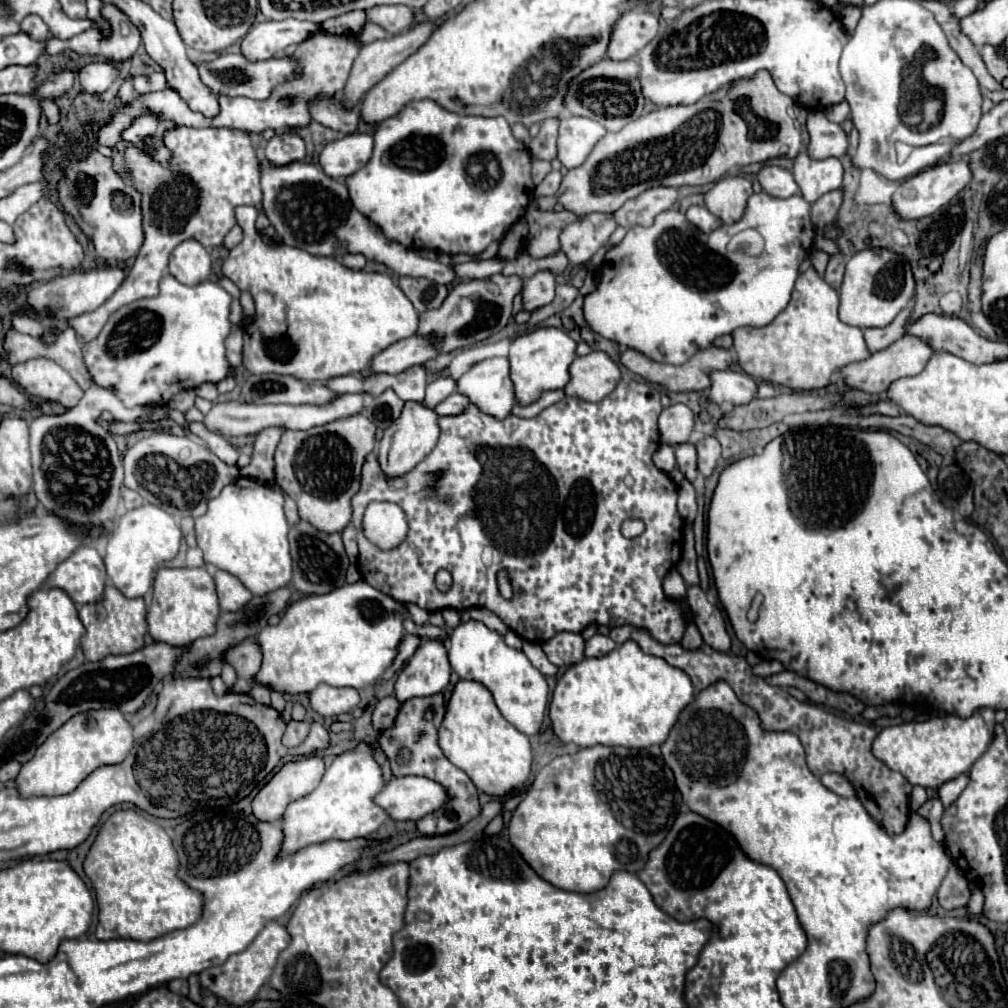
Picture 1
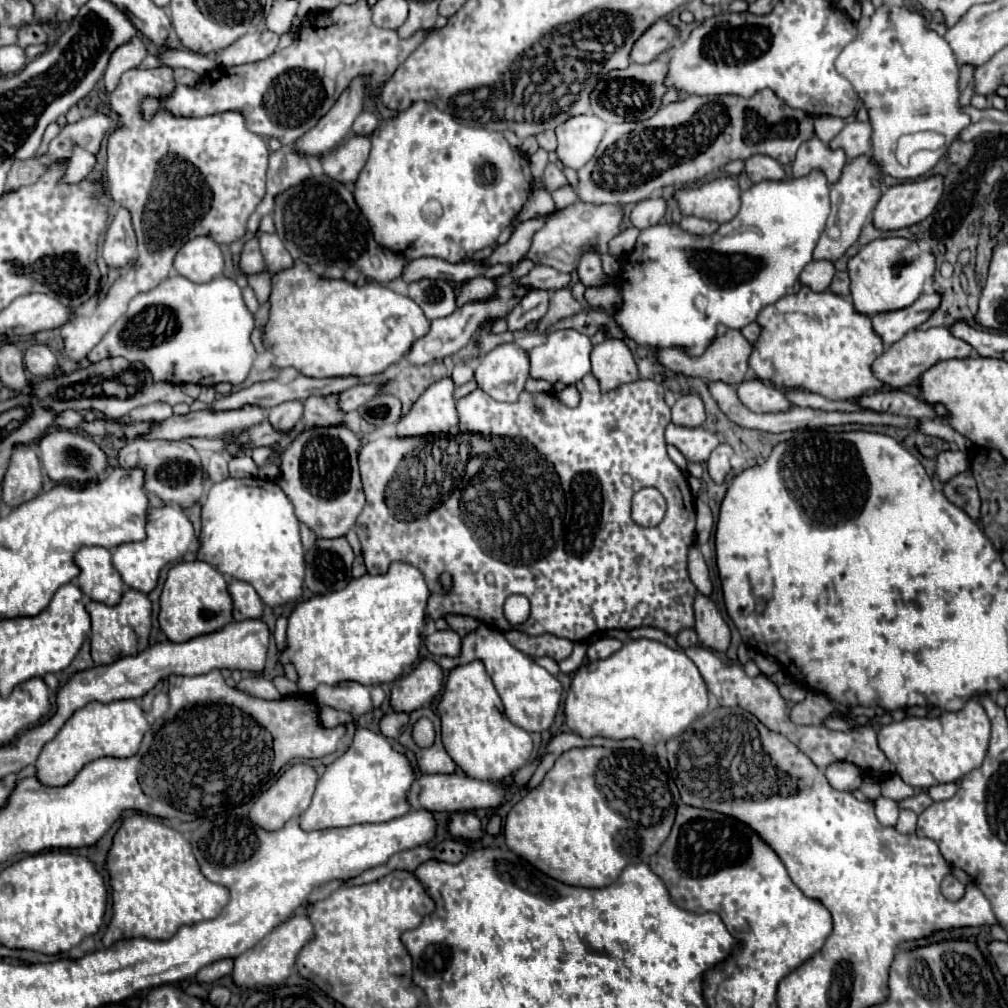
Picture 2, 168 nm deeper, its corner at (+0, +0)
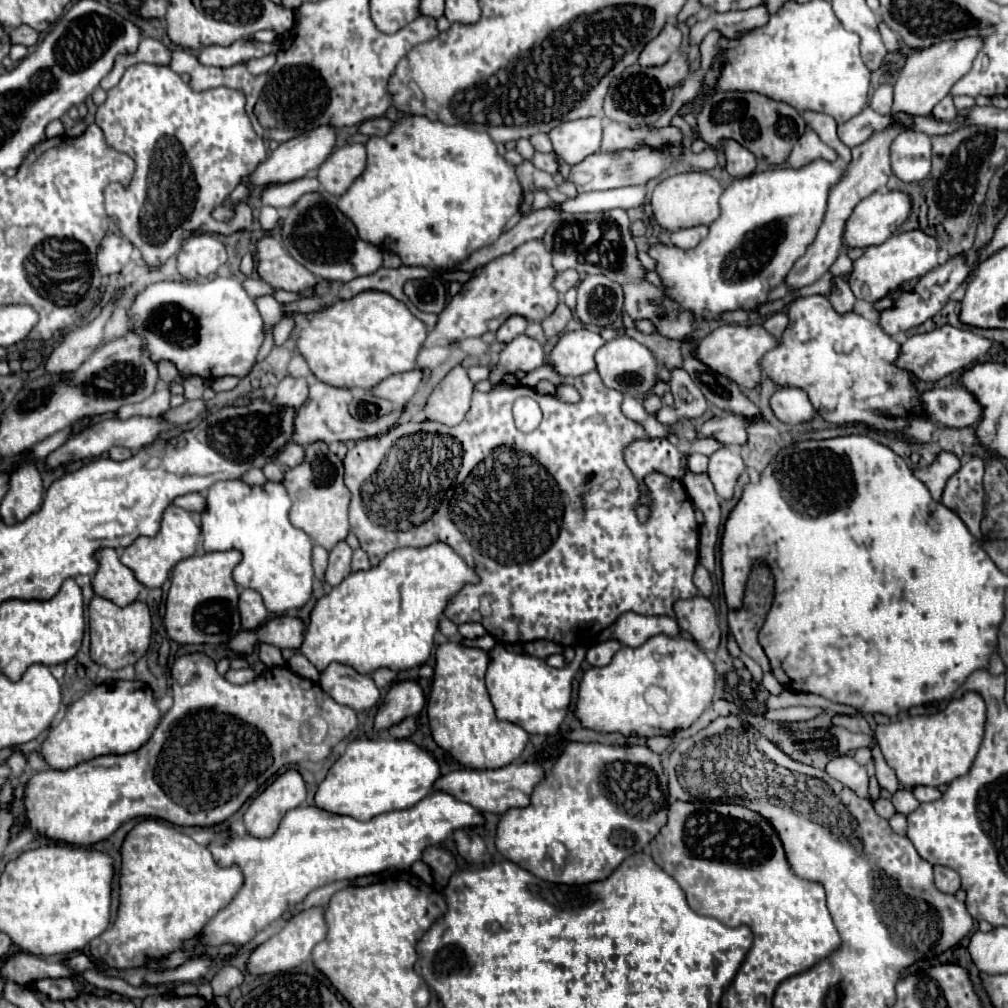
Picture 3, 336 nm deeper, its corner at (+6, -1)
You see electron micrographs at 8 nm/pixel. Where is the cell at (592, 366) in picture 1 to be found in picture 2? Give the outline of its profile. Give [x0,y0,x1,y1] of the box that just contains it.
[591,339,639,393]

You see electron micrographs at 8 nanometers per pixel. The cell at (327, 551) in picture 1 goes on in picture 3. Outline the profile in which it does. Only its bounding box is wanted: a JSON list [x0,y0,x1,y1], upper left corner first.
[325,542,353,586]

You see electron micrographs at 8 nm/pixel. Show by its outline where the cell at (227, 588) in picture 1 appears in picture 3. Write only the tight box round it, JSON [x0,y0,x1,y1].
[239,590,269,630]

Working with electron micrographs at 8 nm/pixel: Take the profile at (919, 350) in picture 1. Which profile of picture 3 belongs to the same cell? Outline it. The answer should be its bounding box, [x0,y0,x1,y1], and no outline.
[895,326,993,382]

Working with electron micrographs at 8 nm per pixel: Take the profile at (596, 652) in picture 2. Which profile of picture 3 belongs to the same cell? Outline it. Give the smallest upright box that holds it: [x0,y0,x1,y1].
[587,640,621,666]

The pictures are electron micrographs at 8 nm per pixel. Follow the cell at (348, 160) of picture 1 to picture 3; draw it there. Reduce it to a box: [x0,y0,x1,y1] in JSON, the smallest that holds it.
[317,144,367,196]

